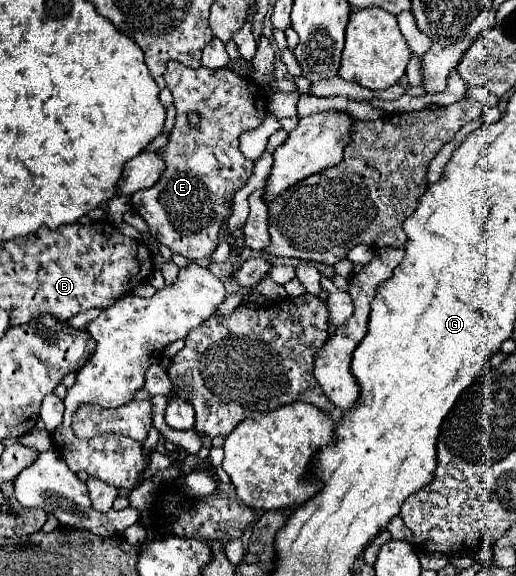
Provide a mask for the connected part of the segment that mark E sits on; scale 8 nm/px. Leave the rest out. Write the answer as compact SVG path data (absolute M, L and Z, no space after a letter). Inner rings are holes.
M170 60L168 68L164 72L164 80L168 90L174 96L174 106L176 106L176 124L172 128L172 134L168 138L168 144L158 150L158 156L166 164L162 176L152 188L138 190L132 198L130 204L134 210L148 222L150 234L166 244L172 252L182 254L184 258L206 258L214 252L218 244L218 228L222 220L230 214L230 200L232 192L242 188L252 174L252 162L246 162L240 152L240 136L248 130L258 128L268 110L266 110L266 92L250 78L240 78L234 74L230 68L188 68L178 60ZM196 112L200 116L200 122L196 128L190 126L188 114Z

